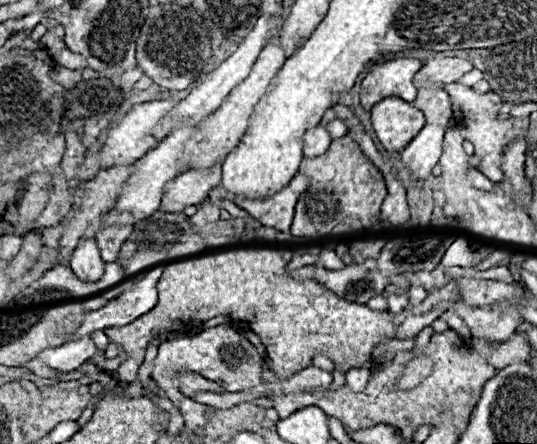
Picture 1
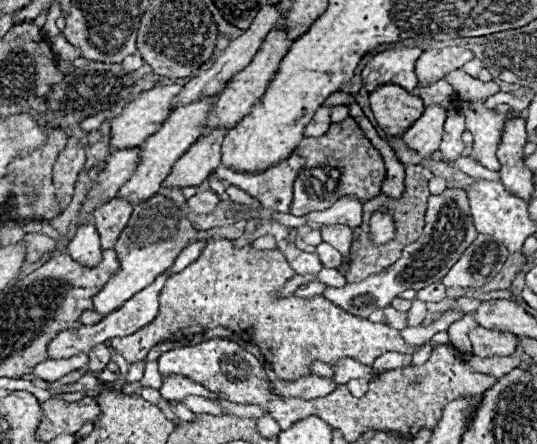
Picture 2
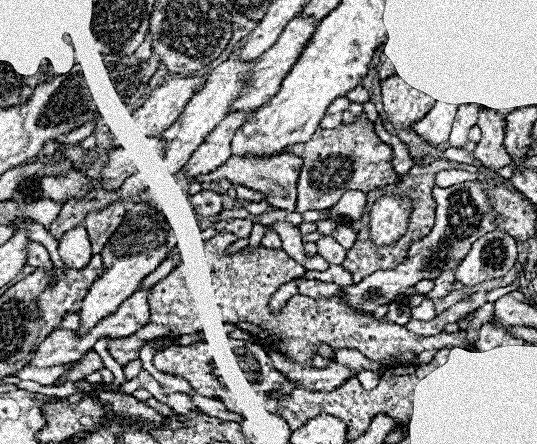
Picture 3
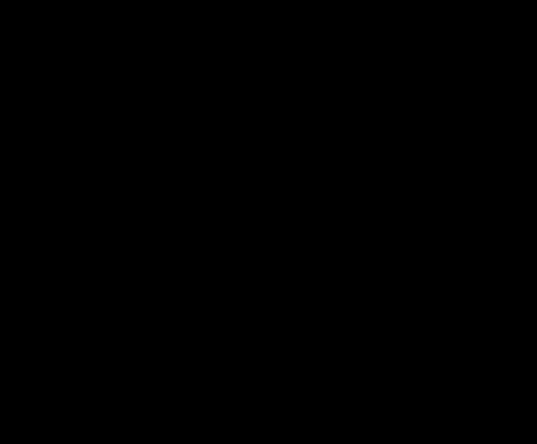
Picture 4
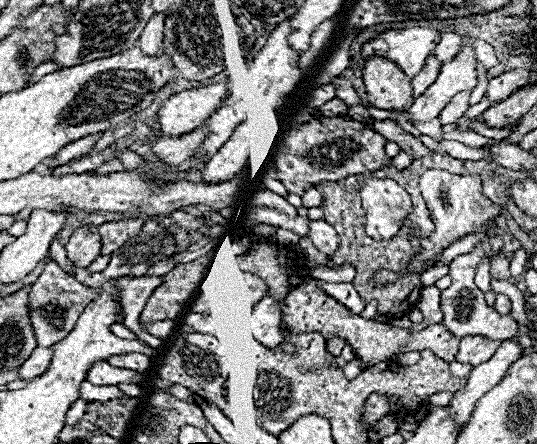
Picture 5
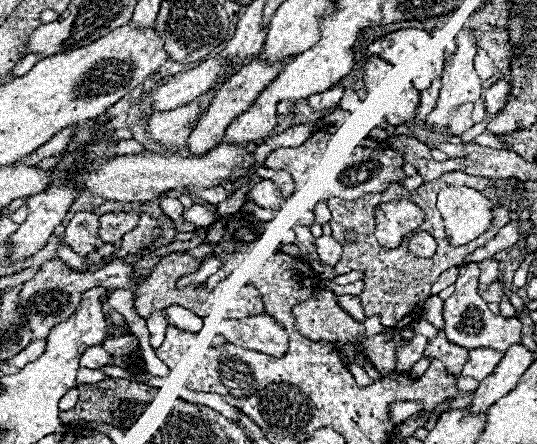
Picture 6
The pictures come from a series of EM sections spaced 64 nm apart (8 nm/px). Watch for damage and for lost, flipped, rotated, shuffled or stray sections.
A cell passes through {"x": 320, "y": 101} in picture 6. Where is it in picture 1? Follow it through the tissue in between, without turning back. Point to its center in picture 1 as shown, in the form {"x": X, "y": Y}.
{"x": 316, "y": 141}

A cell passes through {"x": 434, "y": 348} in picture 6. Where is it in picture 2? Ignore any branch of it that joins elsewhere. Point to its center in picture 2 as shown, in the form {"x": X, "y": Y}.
{"x": 236, "y": 288}

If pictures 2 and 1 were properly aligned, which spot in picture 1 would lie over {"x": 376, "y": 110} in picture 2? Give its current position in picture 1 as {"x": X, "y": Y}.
{"x": 377, "y": 123}

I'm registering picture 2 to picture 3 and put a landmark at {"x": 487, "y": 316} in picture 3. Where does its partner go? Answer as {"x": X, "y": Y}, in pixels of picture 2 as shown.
{"x": 476, "y": 321}

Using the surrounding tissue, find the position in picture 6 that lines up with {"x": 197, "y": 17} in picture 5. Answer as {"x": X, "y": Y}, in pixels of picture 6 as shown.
{"x": 182, "y": 5}

